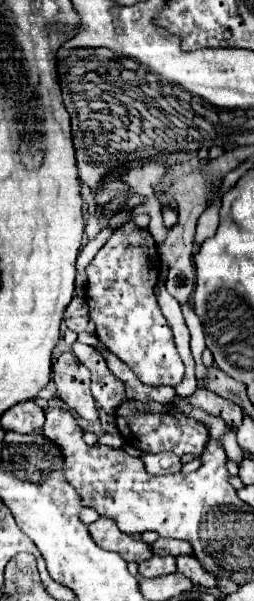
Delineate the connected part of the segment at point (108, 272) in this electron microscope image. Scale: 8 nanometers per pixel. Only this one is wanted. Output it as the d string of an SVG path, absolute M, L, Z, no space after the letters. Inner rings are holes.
M126 222L98 250L88 264L86 304L96 324L98 340L116 354L148 386L176 386L184 378L184 364L176 352L172 328L160 312L154 296L160 258L152 234Z

